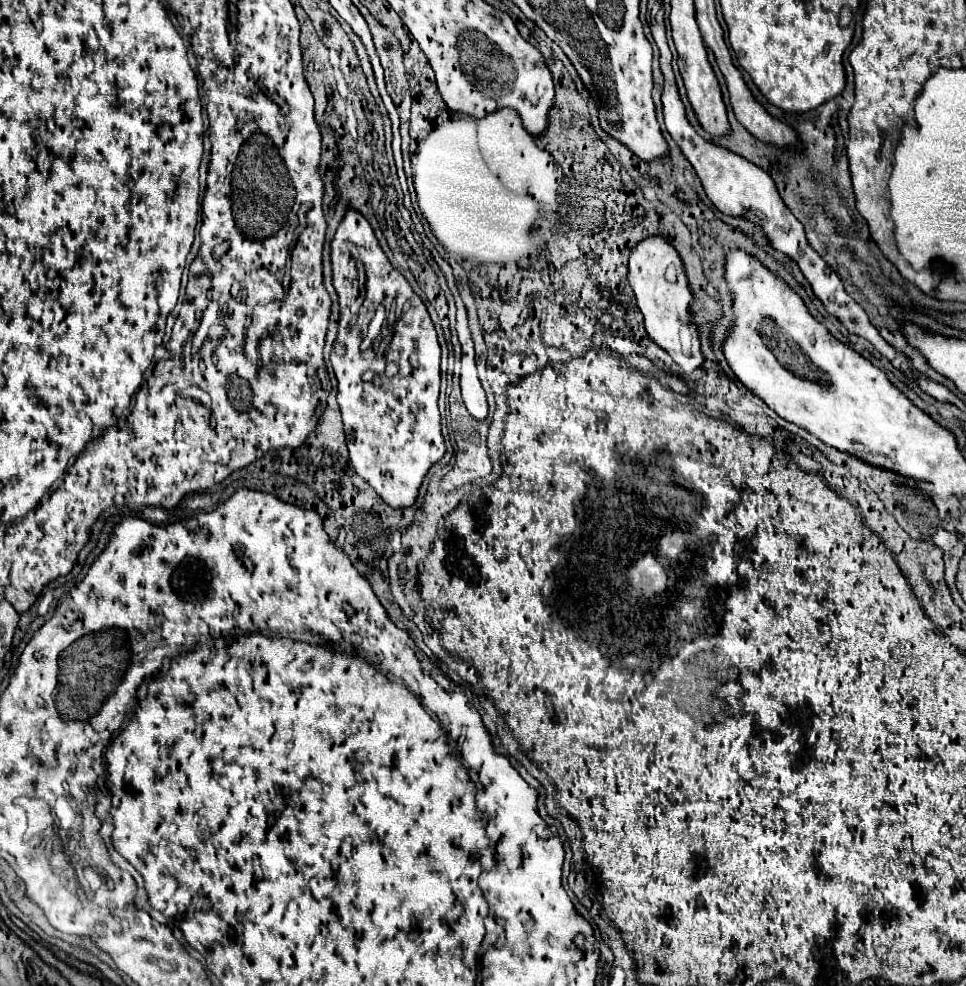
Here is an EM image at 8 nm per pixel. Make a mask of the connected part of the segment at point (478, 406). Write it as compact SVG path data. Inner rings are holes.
M463 340L463 358L461 358L461 392L463 392L463 402L469 410L469 414L477 420L483 420L487 416L487 400L483 386L477 376L475 368L475 352L473 352L473 342Z

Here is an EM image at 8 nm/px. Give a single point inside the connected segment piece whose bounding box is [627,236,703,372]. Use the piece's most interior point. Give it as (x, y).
(656, 274)

